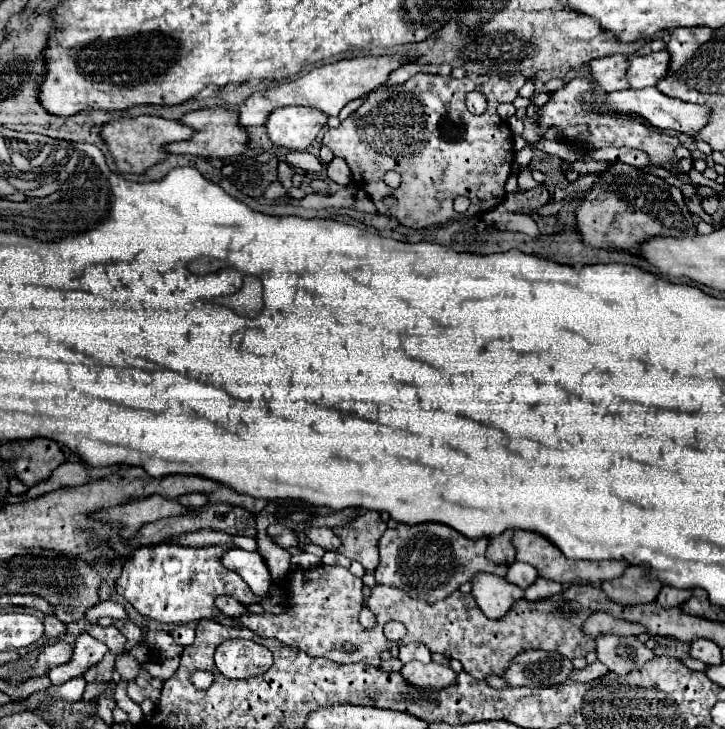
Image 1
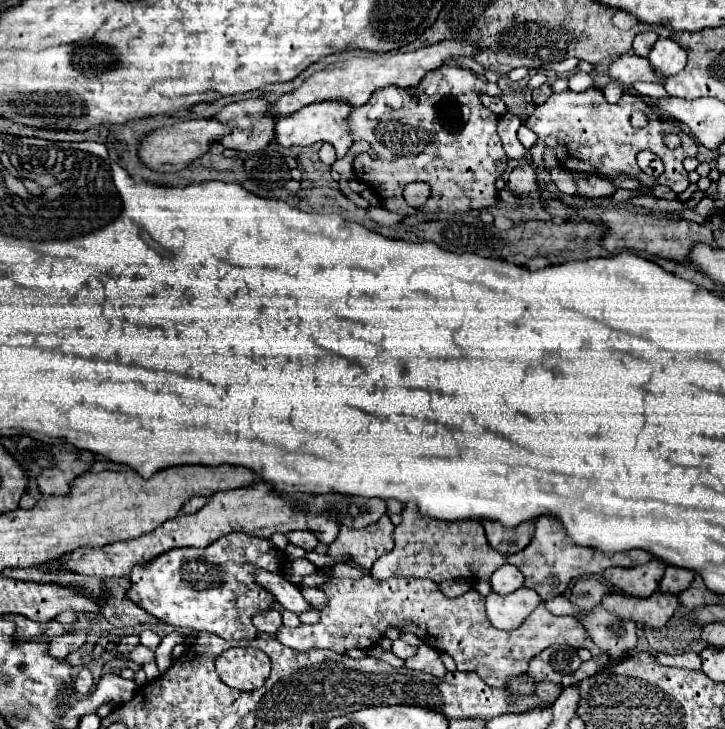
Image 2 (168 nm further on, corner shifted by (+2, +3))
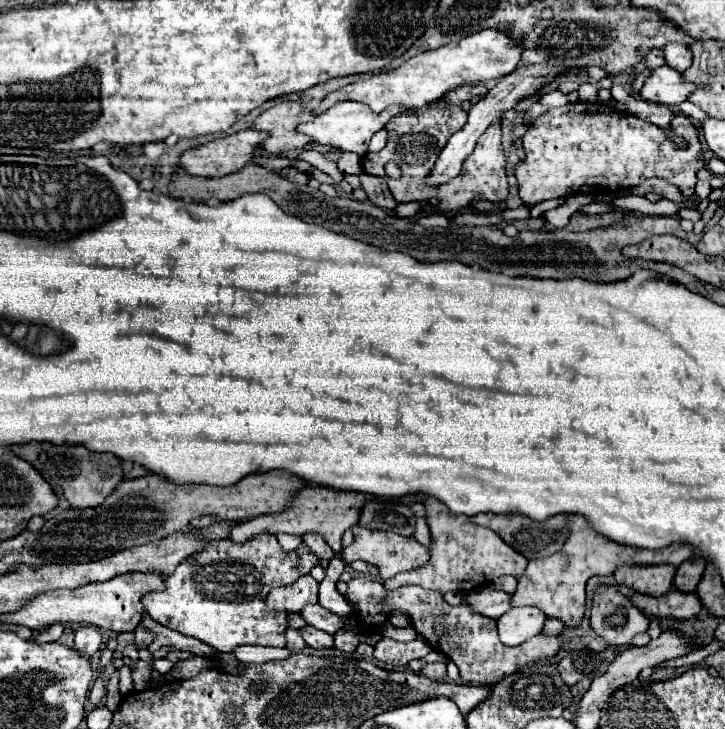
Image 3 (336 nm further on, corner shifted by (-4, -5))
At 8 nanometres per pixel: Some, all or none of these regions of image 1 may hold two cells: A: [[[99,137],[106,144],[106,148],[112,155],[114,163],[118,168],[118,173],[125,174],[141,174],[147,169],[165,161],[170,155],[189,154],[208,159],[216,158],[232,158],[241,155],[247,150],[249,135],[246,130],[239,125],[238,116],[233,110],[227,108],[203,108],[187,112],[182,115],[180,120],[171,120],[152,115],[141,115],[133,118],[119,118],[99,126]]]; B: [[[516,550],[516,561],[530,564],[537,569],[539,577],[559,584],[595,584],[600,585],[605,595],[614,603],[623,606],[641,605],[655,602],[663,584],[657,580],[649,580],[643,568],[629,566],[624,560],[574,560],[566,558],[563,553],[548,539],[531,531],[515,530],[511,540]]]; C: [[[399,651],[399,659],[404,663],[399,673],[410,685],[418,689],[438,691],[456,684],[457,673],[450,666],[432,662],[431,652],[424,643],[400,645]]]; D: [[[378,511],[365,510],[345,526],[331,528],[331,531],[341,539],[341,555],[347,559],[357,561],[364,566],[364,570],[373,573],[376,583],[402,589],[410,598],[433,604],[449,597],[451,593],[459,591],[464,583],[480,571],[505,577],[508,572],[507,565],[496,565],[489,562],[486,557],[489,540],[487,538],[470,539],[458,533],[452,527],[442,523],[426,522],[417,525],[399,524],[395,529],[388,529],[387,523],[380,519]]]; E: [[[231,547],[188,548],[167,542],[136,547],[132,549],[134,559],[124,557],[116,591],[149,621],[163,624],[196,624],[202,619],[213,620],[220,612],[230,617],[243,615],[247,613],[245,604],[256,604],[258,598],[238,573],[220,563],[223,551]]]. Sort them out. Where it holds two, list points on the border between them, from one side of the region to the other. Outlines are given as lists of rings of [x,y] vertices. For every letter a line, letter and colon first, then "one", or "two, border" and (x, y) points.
A: two, border (178, 122), (185, 124), (192, 134), (188, 138), (165, 143), (162, 149), (167, 154)
B: two, border (628, 565), (620, 575), (613, 579), (606, 579), (600, 585)
C: two, border (431, 662), (425, 663), (414, 659), (404, 664)
D: two, border (387, 528), (377, 540), (378, 563), (373, 572)
E: two, border (244, 604), (232, 596), (219, 595), (214, 600), (215, 607), (219, 612)

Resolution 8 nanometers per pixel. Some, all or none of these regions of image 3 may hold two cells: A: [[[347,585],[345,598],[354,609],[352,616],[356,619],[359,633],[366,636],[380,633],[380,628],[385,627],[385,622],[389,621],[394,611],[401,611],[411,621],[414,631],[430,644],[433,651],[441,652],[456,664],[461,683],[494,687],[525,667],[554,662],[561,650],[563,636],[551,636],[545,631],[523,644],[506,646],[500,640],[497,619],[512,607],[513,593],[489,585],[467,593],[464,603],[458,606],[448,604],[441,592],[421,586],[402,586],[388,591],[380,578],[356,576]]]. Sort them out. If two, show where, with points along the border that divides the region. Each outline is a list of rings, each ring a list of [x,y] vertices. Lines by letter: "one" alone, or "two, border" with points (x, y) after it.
A: two, border (464, 603), (468, 603), (483, 615), (496, 619)

